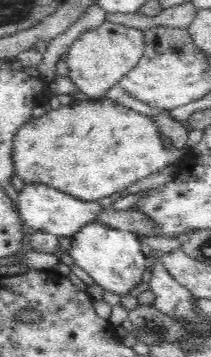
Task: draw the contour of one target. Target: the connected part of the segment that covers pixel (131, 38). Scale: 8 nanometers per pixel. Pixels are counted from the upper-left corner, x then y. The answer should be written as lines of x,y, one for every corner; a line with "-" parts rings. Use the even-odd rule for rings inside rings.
104,20
101,24
89,27
79,33
79,36
69,45
65,61
69,67
69,77
77,88
87,96
99,98
118,84
118,80
139,64
147,50
145,31
129,28

